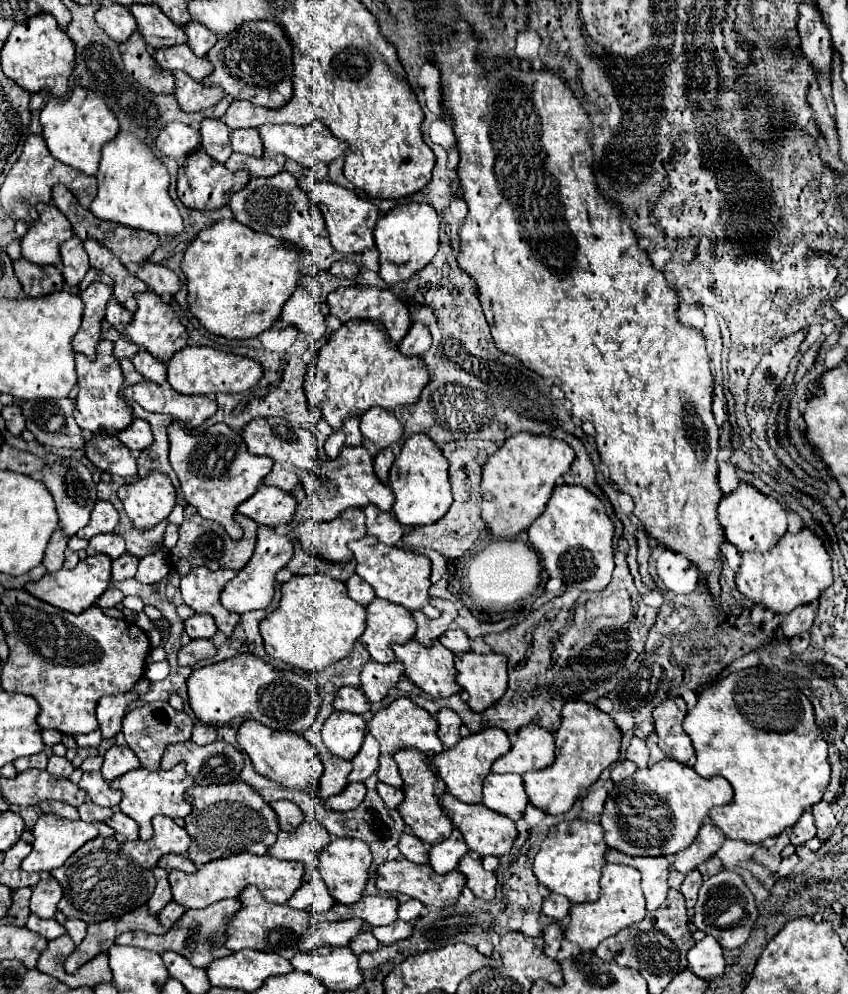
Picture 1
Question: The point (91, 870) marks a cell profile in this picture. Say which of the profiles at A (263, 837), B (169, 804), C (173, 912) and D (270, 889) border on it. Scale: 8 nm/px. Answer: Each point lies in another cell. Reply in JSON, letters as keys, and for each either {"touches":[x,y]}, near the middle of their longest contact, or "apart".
{"A":{"touches":[189,838]},"B":{"touches":[153,827]},"C":{"touches":[164,906]},"D":{"touches":[168,870]}}

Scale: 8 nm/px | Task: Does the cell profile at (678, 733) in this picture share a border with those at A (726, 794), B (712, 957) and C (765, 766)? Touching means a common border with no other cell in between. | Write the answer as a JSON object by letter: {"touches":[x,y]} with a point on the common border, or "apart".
{"A":{"touches":[677,760]},"B":"apart","C":{"touches":[687,734]}}

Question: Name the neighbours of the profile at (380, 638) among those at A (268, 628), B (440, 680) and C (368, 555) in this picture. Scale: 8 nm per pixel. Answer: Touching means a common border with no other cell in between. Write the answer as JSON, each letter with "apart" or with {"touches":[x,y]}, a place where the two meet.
{"A":{"touches":[365,624]},"B":{"touches":[399,644]},"C":{"touches":[390,602]}}

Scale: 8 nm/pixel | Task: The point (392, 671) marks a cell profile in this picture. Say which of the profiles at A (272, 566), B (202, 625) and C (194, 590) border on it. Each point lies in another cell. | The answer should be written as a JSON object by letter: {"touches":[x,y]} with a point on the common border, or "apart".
{"A":"apart","B":"apart","C":"apart"}

